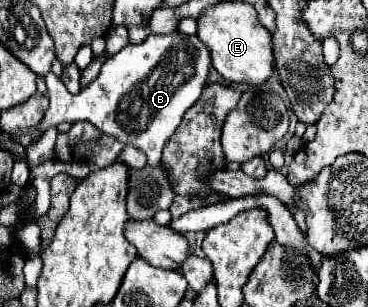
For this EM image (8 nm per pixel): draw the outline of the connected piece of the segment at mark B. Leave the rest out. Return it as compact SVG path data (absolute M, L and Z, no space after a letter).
M180 32L150 34L142 44L128 44L116 56L108 58L102 64L100 76L78 94L70 94L62 80L48 72L46 86L50 106L36 130L44 134L60 122L74 124L88 120L102 134L142 150L150 166L160 166L162 148L176 132L184 112L202 96L210 66L210 50L198 36Z

